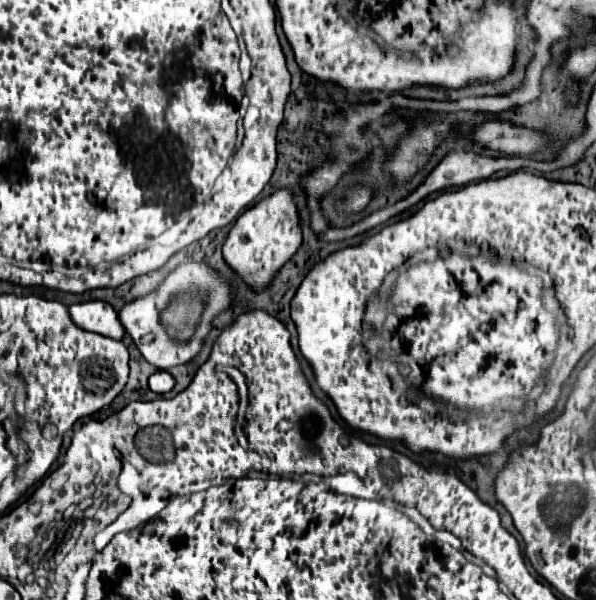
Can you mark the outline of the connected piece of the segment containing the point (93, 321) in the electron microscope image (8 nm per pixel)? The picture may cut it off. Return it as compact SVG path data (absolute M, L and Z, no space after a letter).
M91 300L81 304L71 304L69 314L71 314L71 320L87 332L97 332L113 340L121 340L125 334L117 312L107 302Z

